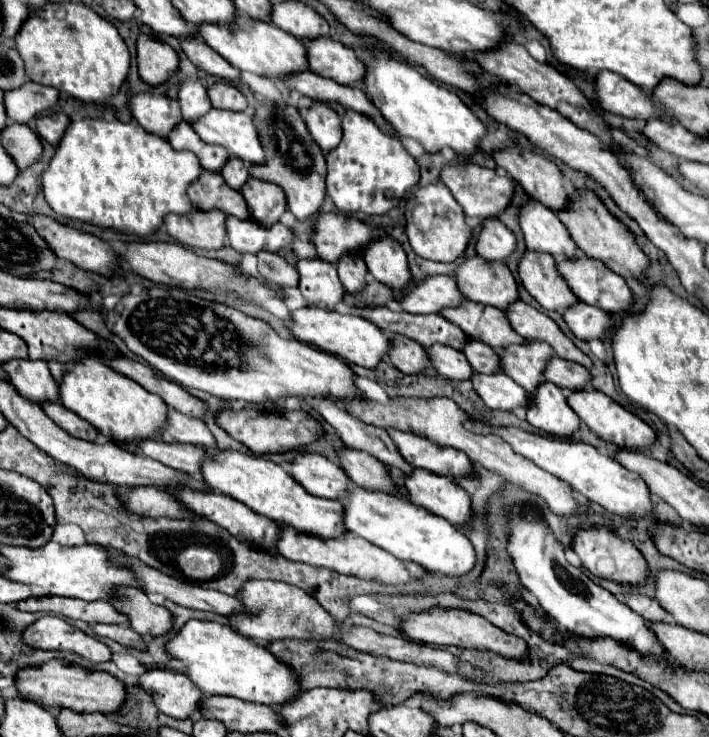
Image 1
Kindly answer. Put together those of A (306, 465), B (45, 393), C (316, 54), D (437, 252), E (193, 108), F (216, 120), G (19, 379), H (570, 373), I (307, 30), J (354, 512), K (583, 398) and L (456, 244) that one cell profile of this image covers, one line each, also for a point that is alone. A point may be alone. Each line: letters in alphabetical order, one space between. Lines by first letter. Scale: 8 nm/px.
A
B G
C
D L
E
F
H
I
J
K

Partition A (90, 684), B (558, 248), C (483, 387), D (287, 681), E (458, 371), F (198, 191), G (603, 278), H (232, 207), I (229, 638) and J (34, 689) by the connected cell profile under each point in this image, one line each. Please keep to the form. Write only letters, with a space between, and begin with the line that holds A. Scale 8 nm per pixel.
A J
B
C
D I
E
F H
G

